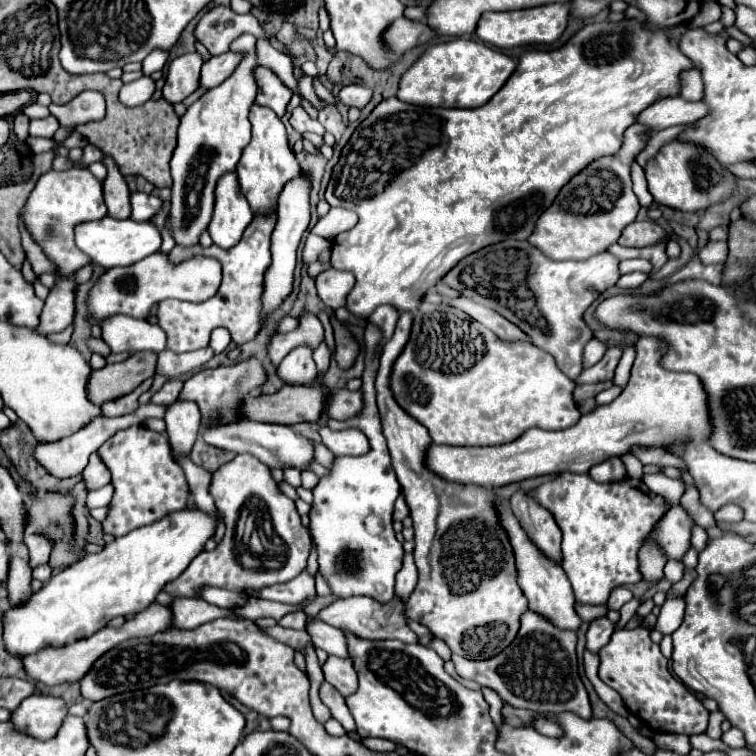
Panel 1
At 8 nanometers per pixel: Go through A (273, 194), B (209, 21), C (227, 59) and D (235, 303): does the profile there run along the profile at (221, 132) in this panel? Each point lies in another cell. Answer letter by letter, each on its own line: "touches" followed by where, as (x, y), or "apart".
A: touches (250, 137)
B: touches (240, 35)
C: touches (232, 73)
D: touches (187, 247)

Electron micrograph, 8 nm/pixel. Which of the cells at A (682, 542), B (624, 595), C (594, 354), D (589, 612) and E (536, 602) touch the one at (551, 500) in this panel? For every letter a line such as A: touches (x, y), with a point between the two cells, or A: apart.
A: touches (659, 520)
B: touches (612, 591)
C: apart
D: touches (589, 604)
E: touches (568, 581)

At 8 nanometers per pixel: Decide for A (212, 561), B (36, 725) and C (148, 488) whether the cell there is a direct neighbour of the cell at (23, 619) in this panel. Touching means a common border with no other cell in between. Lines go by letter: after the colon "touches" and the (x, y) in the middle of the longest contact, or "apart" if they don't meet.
A: touches (184, 569)
B: apart
C: touches (151, 522)

